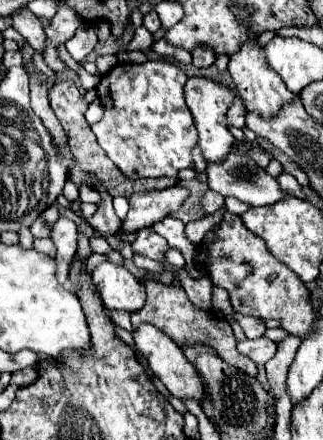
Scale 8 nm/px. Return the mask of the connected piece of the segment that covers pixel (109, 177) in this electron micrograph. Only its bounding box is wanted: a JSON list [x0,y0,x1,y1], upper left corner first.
[49,77,177,199]

